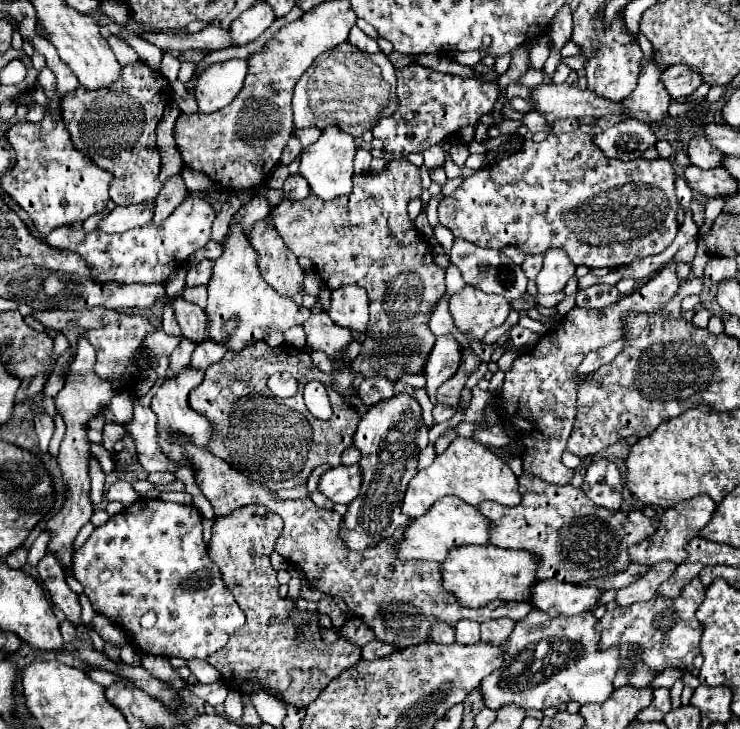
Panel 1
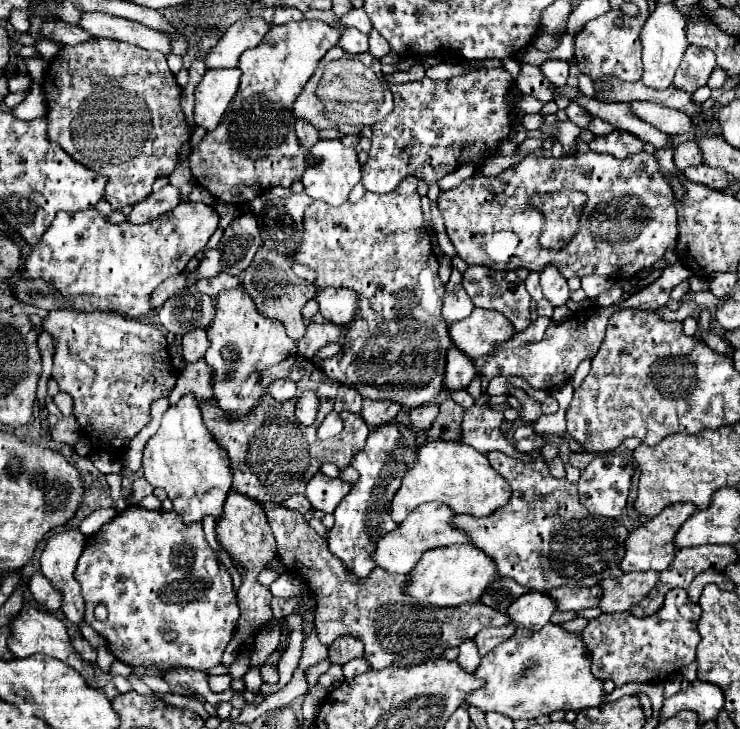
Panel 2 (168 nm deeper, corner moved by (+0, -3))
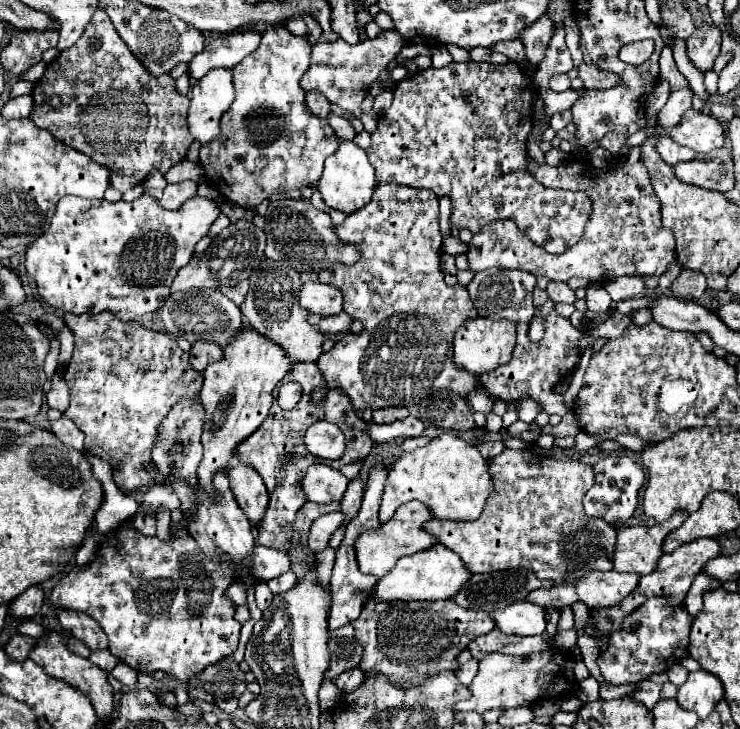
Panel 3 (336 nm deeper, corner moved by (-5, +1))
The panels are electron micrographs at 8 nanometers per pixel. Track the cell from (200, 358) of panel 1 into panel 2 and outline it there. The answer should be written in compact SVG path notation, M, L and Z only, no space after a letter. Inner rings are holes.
M196 360L196 362L188 362L184 366L184 370L180 372L180 378L174 386L174 390L170 392L170 404L176 404L176 400L180 400L180 396L192 392L196 394L198 400L206 400L212 396L212 380L214 380L214 372L212 368L206 364L206 360Z

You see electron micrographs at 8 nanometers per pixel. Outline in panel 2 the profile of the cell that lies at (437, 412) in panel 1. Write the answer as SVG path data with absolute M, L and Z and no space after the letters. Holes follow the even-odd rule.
M424 404L424 406L416 406L410 412L410 426L412 428L430 428L432 422L438 416L438 406L436 404Z

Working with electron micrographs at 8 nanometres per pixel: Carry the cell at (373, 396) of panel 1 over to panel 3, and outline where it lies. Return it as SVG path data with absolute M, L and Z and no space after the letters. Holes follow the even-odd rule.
M381 408L377 412L373 412L373 422L377 424L389 424L389 422L397 422L409 416L407 408Z

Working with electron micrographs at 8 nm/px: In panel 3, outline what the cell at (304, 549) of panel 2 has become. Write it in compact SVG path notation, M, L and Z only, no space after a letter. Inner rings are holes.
M369 600L361 610L361 616L353 622L353 628L355 628L355 638L359 640L359 644L365 650L363 660L359 664L365 678L385 676L389 680L389 684L393 684L397 688L413 688L413 686L419 686L425 678L435 676L439 672L445 672L445 670L455 672L459 668L459 662L457 662L459 652L465 650L471 640L493 630L493 618L485 612L465 610L457 604L453 604L453 600L409 602L409 604L405 604L401 600L397 600L393 604L373 604Z

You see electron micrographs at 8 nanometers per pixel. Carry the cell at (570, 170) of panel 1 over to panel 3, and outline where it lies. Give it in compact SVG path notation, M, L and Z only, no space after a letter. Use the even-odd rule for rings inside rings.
M529 160L529 170L545 187L581 190L591 198L593 208L583 238L563 254L549 254L539 250L527 236L521 236L513 222L497 220L497 224L489 224L481 236L473 236L467 252L471 272L495 266L525 270L535 276L545 276L551 282L567 282L575 276L591 282L603 282L615 276L661 276L667 272L669 264L675 260L673 234L661 224L657 196L653 196L649 174L641 162L621 162L615 164L615 168L595 172L591 166L585 166L583 160L571 160L561 166L539 166L535 160Z

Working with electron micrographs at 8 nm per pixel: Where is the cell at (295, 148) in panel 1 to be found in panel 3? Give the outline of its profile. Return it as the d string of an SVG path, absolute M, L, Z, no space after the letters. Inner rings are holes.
M307 92L307 106L319 118L327 118L329 114L329 100L319 92Z

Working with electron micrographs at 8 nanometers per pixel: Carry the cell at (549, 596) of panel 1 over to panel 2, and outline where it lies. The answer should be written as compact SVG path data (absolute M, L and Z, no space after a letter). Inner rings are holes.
M526 592L518 600L514 600L512 608L506 610L514 624L528 626L532 630L540 630L544 624L550 622L552 614L556 612L558 604L546 592Z

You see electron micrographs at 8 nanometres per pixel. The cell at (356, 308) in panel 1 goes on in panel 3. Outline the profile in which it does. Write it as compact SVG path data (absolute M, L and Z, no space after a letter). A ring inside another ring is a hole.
M309 280L301 284L299 306L311 314L331 316L343 310L343 296L335 286Z

